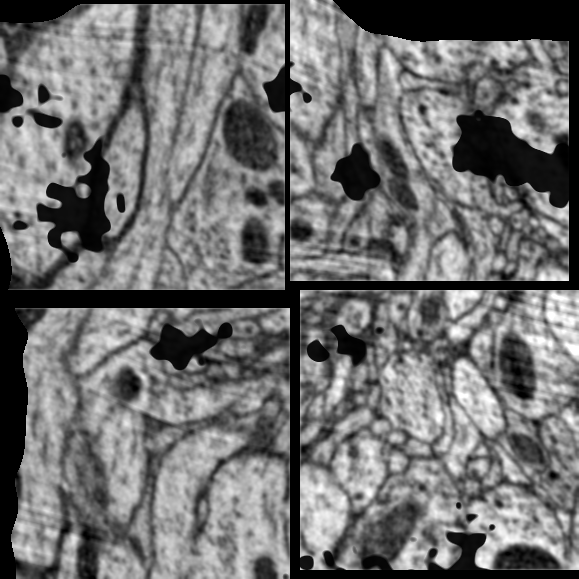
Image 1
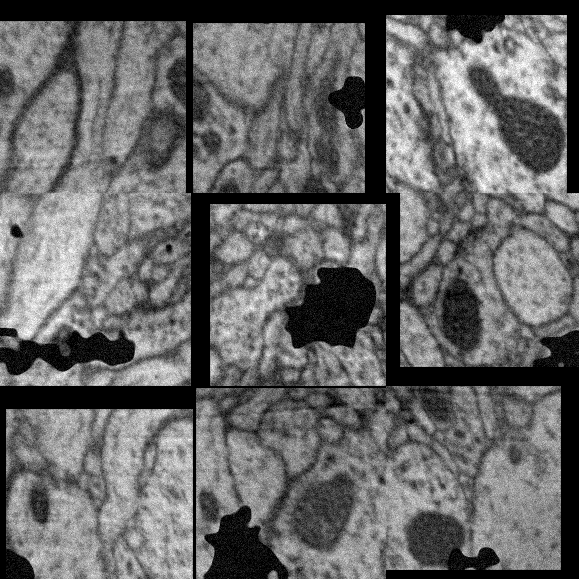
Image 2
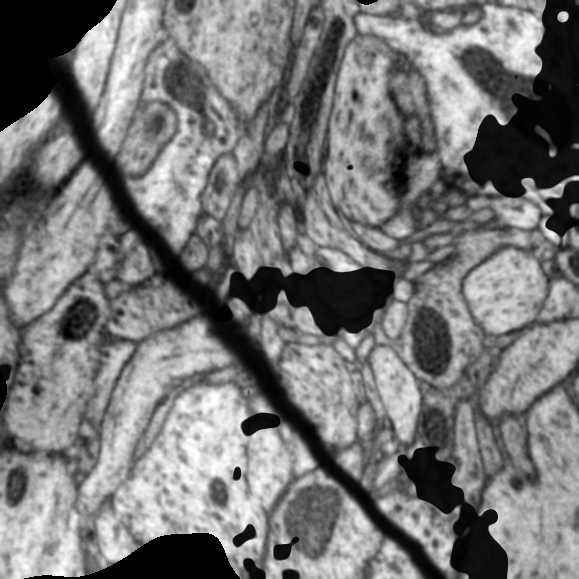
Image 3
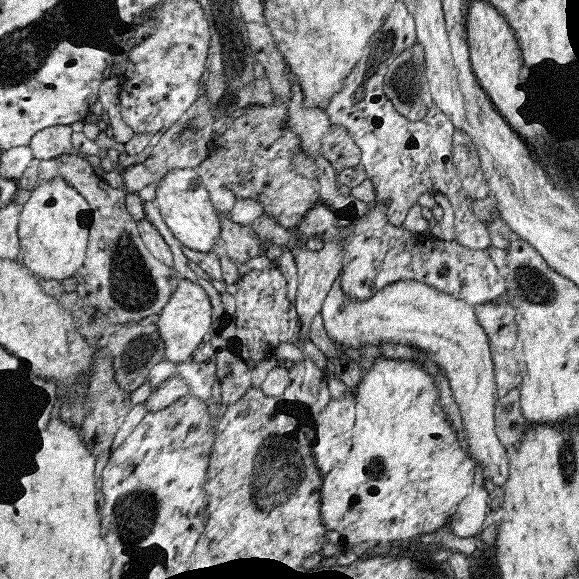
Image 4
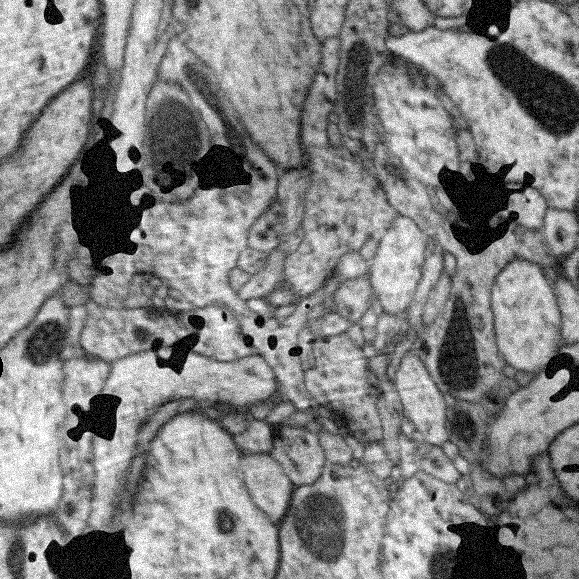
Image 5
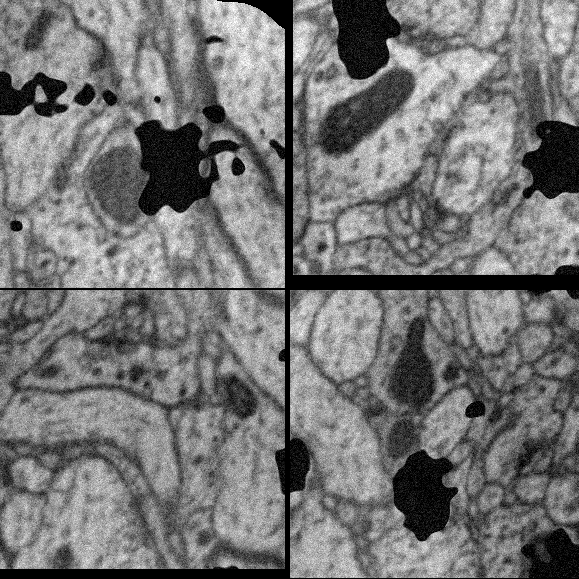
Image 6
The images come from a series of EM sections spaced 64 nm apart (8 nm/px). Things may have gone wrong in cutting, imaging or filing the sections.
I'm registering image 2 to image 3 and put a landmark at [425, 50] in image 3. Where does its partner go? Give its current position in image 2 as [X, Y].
[432, 58]

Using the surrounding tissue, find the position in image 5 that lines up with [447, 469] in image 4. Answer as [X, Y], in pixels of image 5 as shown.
[154, 534]

